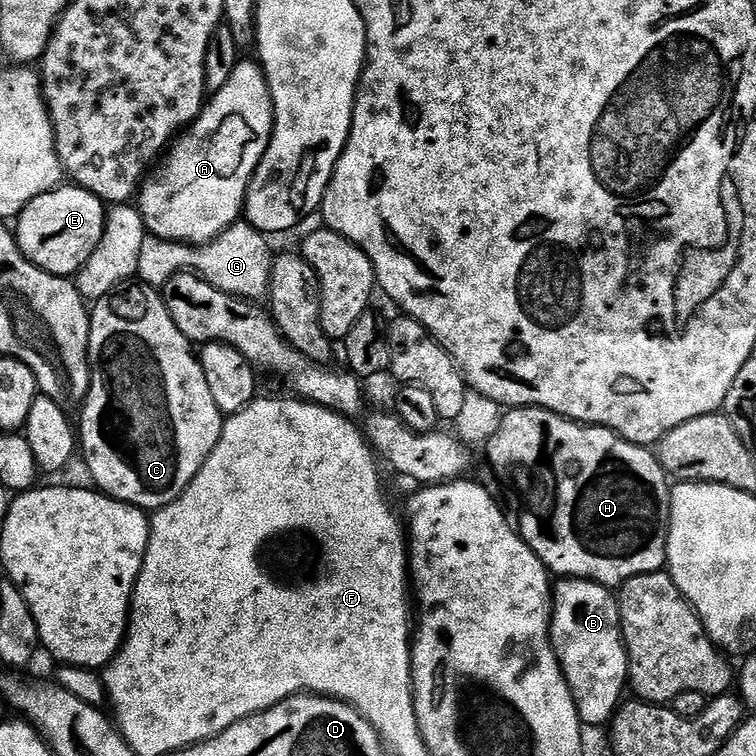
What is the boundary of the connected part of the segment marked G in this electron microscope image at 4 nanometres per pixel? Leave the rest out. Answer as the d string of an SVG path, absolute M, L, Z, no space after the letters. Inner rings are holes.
M247 222L230 225L221 236L215 236L207 244L193 246L183 242L159 240L154 235L145 235L142 250L138 254L136 276L152 288L163 289L165 282L175 272L191 270L197 276L209 280L215 288L253 302L260 302L269 295L274 252L268 249L269 237L256 231Z

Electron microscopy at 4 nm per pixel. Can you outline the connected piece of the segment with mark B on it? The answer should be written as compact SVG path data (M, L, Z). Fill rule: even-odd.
M564 578L550 596L552 649L564 671L581 725L604 724L625 699L628 679L628 651L620 633L620 605L617 597L593 580Z

